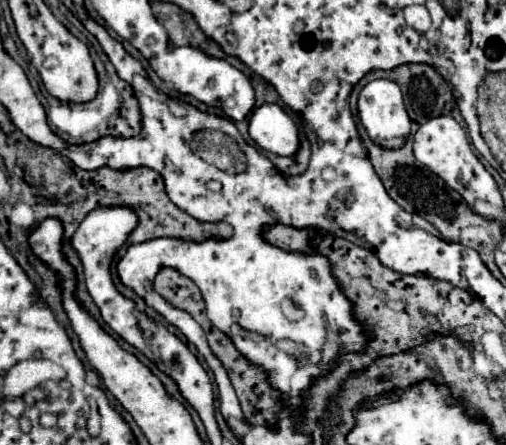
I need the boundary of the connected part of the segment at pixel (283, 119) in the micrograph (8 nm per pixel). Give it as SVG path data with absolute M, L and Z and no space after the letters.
M264 103L252 111L250 137L276 155L294 155L298 149L298 129L290 115L276 103Z

